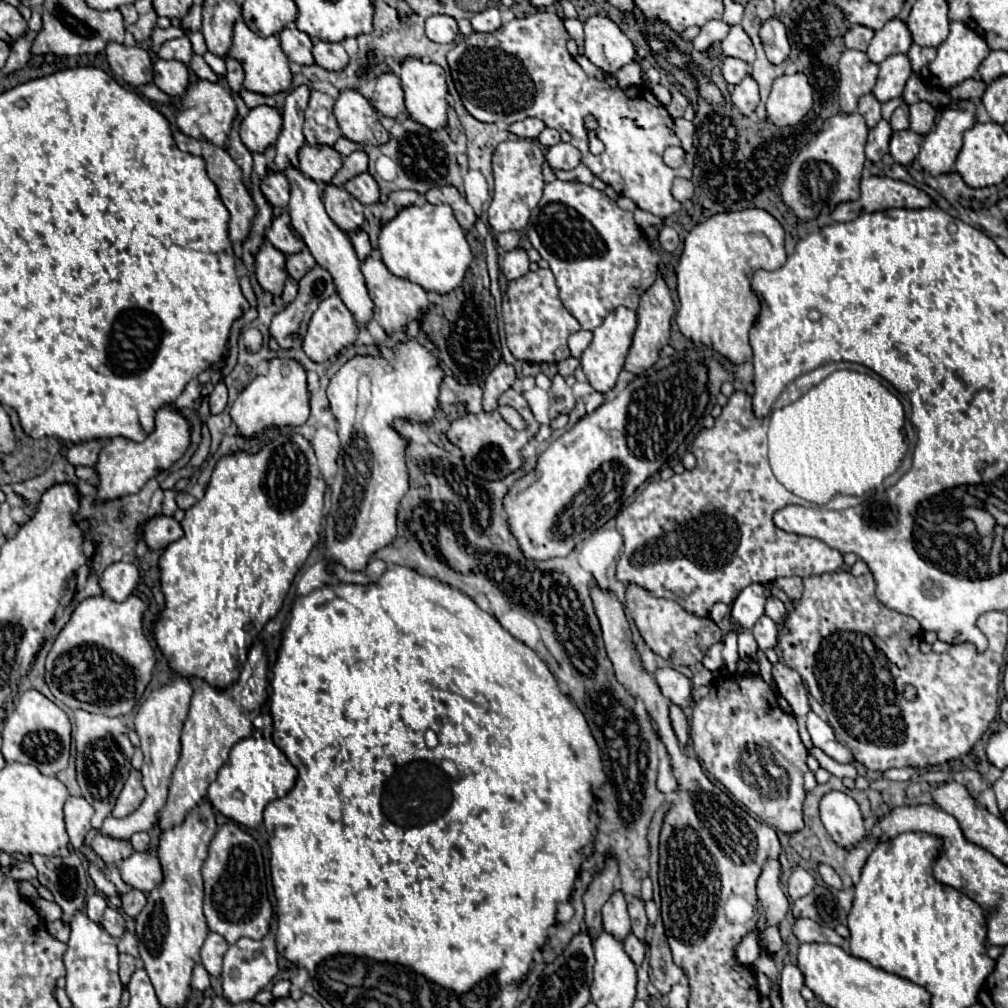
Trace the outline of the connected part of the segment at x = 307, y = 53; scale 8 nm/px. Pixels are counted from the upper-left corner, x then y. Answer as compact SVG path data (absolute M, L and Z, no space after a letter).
M288 26L280 32L280 44L282 50L286 52L286 56L290 58L290 62L296 62L300 66L310 66L314 64L314 56L312 56L312 40L300 32L294 26Z

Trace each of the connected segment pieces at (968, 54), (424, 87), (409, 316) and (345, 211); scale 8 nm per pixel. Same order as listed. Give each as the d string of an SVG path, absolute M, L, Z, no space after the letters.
M950 22L950 34L948 38L938 46L938 54L936 54L936 60L930 62L928 66L922 68L920 76L926 84L932 84L936 88L942 88L942 90L950 90L954 88L956 84L968 80L968 78L974 78L976 72L978 72L978 66L980 62L986 58L986 54L990 54L990 48L986 44L986 40L982 36L978 36L976 32L972 32L966 24L962 22Z
M406 58L402 62L402 90L406 96L406 110L408 116L414 118L418 124L430 128L430 130L442 130L448 124L446 118L446 110L448 110L448 102L446 102L446 78L444 78L444 70L438 64L432 62L422 62L416 58Z
M366 258L362 262L362 274L366 278L366 286L370 292L372 302L376 304L376 320L380 322L380 326L390 334L390 332L404 332L406 326L416 320L416 314L422 316L428 308L430 308L430 300L428 294L418 286L412 284L410 280L398 278L394 276L382 260L374 260L374 258Z
M326 184L322 202L324 202L326 212L332 218L332 222L338 224L344 232L350 234L364 226L364 222L366 222L364 206L352 194L346 194L346 190Z

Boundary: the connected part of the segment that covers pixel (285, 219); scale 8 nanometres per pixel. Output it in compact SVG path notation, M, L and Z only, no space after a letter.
M282 214L278 218L274 218L270 230L266 232L266 238L270 240L270 244L274 248L278 248L282 254L290 256L296 254L298 250L302 250L306 244L302 242L302 238L298 234L294 234L292 224L290 224L290 216Z

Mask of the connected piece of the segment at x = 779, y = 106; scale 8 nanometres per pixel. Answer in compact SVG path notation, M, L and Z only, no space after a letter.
M804 74L780 76L774 80L766 100L766 116L778 126L796 126L812 108L812 86Z

